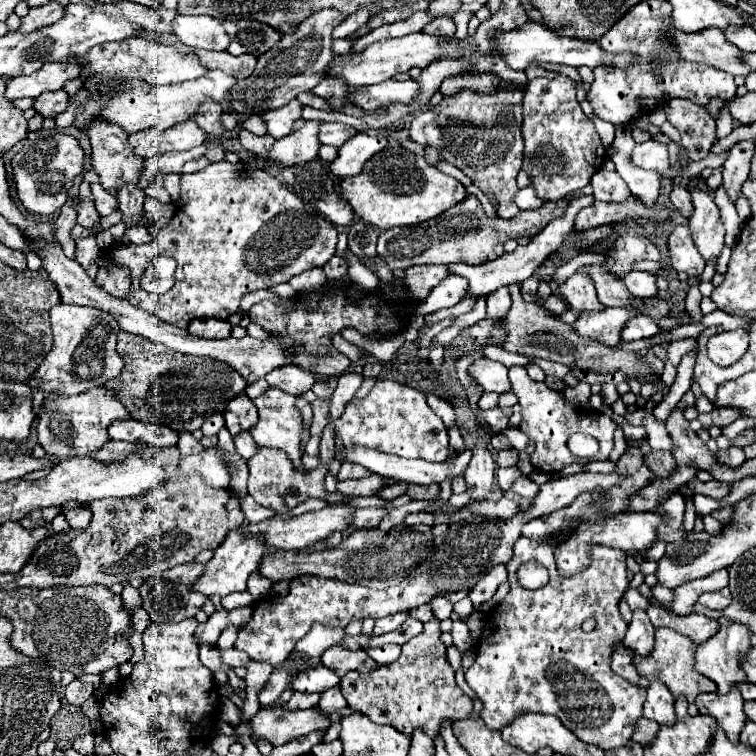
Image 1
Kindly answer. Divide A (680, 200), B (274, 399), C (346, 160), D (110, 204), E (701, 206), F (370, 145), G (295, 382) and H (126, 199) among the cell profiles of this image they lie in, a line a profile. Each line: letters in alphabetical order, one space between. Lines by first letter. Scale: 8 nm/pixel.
A
B
C F
D
E
G
H

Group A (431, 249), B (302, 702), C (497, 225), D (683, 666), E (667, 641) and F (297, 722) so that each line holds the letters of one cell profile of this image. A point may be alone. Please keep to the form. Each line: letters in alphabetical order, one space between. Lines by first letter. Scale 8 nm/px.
A C
B
D E
F

